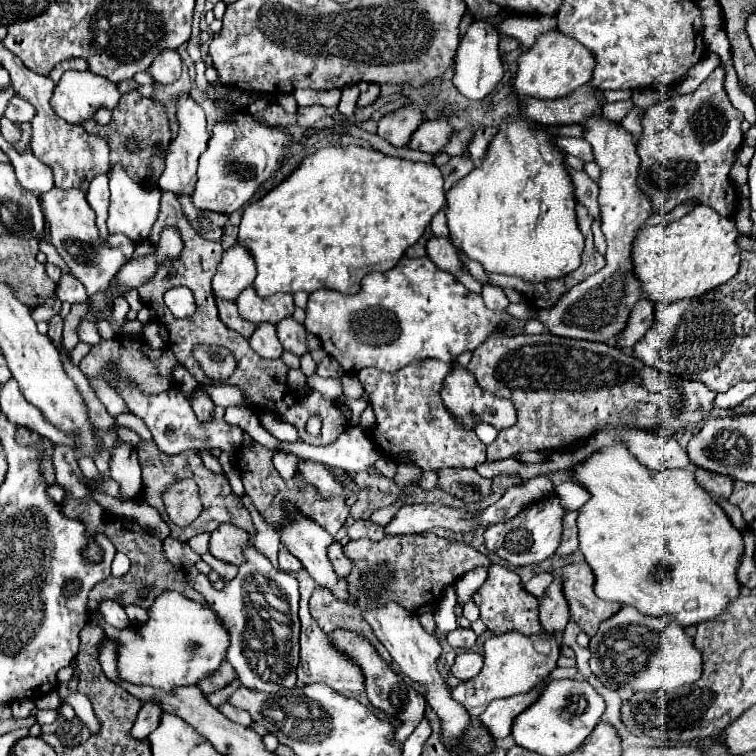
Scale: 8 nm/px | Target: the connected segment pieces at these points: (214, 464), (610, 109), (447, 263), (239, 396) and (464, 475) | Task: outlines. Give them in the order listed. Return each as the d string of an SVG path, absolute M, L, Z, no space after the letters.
M200 450L199 453L201 454L201 459L208 470L216 474L222 473L222 467L218 458L213 456L209 450Z
M613 102L613 104L605 104L605 108L601 108L601 114L605 120L613 122L613 124L621 124L621 120L629 114L629 110L633 108L633 102Z
M431 238L427 242L427 256L437 264L437 268L445 270L445 272L451 272L465 288L469 288L469 292L479 292L481 294L481 284L461 268L461 262L455 254L455 248L449 240L445 238Z
M217 384L217 386L205 386L211 400L215 402L215 406L223 406L227 408L229 404L239 404L239 406L249 406L253 408L251 404L245 404L243 400L243 392L239 388L233 388L233 386L225 386L225 384Z
M443 468L441 472L437 472L437 476L439 476L437 488L445 490L447 494L451 494L451 496L455 496L455 498L459 498L461 494L465 494L465 492L459 490L459 484L463 484L463 482L477 484L477 486L481 488L483 498L471 500L469 504L475 504L475 502L479 502L479 500L485 500L485 498L491 494L491 484L493 484L493 480L479 476L475 470L469 470L469 468Z

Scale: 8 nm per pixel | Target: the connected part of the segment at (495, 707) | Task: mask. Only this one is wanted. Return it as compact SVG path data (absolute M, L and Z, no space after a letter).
M543 684L533 688L531 692L517 694L513 698L493 700L487 706L487 710L479 716L479 720L489 728L489 732L495 736L495 740L501 740L501 738L511 734L513 720L541 696L541 690L543 690Z

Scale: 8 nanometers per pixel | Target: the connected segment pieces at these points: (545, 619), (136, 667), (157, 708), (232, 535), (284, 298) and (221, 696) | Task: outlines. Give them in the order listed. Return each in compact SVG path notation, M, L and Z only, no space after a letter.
M553 578L551 586L545 590L545 594L539 600L539 618L545 632L563 632L565 624L569 622L569 604L565 600L565 594L561 592L561 580Z
M163 590L147 614L149 620L145 624L123 630L105 624L96 614L90 617L117 644L117 672L123 682L175 692L181 686L197 686L211 672L217 672L227 658L229 630L207 602L193 602L177 590Z
M149 700L149 702L143 702L141 710L139 710L139 716L135 720L135 726L133 726L133 732L131 736L141 740L141 738L147 738L155 728L157 724L161 722L161 716L163 716L163 708L161 704Z
M221 524L217 532L211 532L209 552L223 562L231 562L239 566L243 562L243 546L247 544L247 540L249 536L245 530L233 524Z
M249 286L237 298L237 308L239 314L245 320L251 320L253 324L261 324L261 322L277 324L279 320L293 314L295 304L293 304L293 294L289 292L281 296L269 296L269 300L261 300L261 296L253 292L253 286Z
M235 680L233 684L229 684L229 686L225 686L223 690L217 690L217 692L213 692L213 694L209 694L207 696L207 700L213 704L213 706L221 706L221 704L225 704L227 700L229 700L229 696L233 694L233 690L239 686L239 680Z

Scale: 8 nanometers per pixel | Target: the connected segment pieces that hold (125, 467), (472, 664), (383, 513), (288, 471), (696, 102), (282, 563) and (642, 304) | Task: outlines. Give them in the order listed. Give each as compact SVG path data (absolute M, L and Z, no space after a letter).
M99 432L103 438L103 448L111 450L111 478L121 488L121 500L137 500L143 492L141 482L141 466L137 460L137 452L127 444L117 444L117 434Z
M463 652L459 656L455 656L455 664L451 666L451 674L457 680L471 680L473 676L477 676L483 668L483 654L479 652Z
M393 504L393 506L389 506L389 508L381 508L381 510L373 512L371 522L373 522L373 524L379 524L379 526L385 526L385 524L393 518L393 514L397 512L399 506L401 506L401 504Z
M279 452L274 456L273 464L283 478L289 479L293 477L294 471L302 460L296 455Z
M717 66L709 78L703 80L703 84L685 96L673 96L665 102L659 102L651 106L645 112L645 132L643 132L643 152L639 154L641 166L639 166L639 188L651 198L653 212L667 214L677 204L681 204L687 198L699 198L703 204L711 206L721 216L733 216L737 208L737 194L735 186L729 182L729 170L735 162L737 148L743 142L743 132L739 124L743 122L743 114L731 104L727 92L725 92L725 68Z
M281 550L279 552L279 568L285 572L299 572L303 566L289 550Z
M639 300L635 304L635 308L631 310L631 318L627 328L621 332L621 336L617 338L617 344L621 348L625 346L633 346L637 344L637 340L641 340L641 336L651 328L655 320L655 312L653 312L653 302L651 300Z

